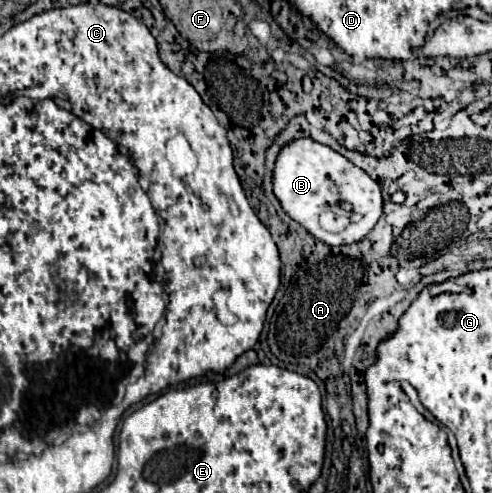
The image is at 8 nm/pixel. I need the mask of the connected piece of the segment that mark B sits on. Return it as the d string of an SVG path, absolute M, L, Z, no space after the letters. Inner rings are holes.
M313 138L291 140L279 150L273 168L273 192L283 210L295 222L299 222L309 234L329 246L351 244L365 238L369 230L377 224L383 206L381 188L367 172L351 164L345 156L331 150L329 146L315 142ZM329 204L345 204L351 212L359 212L361 218L357 222L351 222L341 232L327 232L321 228L319 216Z

